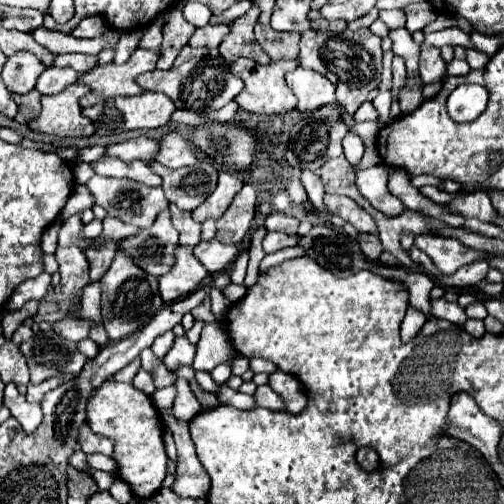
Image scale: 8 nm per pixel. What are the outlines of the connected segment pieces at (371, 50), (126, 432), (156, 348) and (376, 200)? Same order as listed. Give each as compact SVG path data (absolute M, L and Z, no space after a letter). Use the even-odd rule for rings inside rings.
M309 29L301 35L301 67L325 75L335 85L337 103L343 105L349 111L349 115L353 115L359 109L359 105L367 101L367 95L373 89L377 89L381 81L381 57L381 37L373 35L369 29L345 29L343 33Z
M105 381L97 393L89 399L87 405L87 425L93 433L101 433L113 437L115 451L113 459L117 461L117 473L123 481L127 481L133 493L141 499L153 497L167 475L168 456L163 441L163 427L158 410L151 397L135 389L131 383ZM127 451L129 451L129 467L127 467Z
M173 331L163 333L161 337L155 339L155 343L151 345L151 351L153 351L157 357L165 357L165 353L171 349L173 341L175 341L175 333L173 333Z
M375 165L369 169L357 169L355 171L355 183L359 193L381 213L389 217L401 215L405 209L403 203L389 193L387 189L387 167Z

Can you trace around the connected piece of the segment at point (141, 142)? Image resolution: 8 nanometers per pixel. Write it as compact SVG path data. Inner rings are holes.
M137 137L129 141L121 141L115 145L109 145L109 153L113 157L121 157L125 163L143 161L145 165L151 165L159 153L159 141L149 137Z

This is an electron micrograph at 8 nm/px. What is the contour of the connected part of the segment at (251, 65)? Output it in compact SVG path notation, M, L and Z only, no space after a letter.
M245 57L237 59L235 63L231 63L231 69L235 69L237 77L241 77L245 81L245 89L235 97L235 101L239 103L241 109L245 109L249 113L257 113L257 115L275 115L275 113L287 113L287 111L295 109L297 97L285 83L285 73L295 67L297 67L297 59L271 61L269 65L259 65L253 59L245 59Z

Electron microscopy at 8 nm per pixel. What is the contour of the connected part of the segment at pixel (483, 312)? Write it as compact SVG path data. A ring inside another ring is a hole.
M481 301L471 303L471 305L465 309L465 313L467 313L469 319L485 319L485 317L487 317L487 309L485 309L485 305L483 305Z

